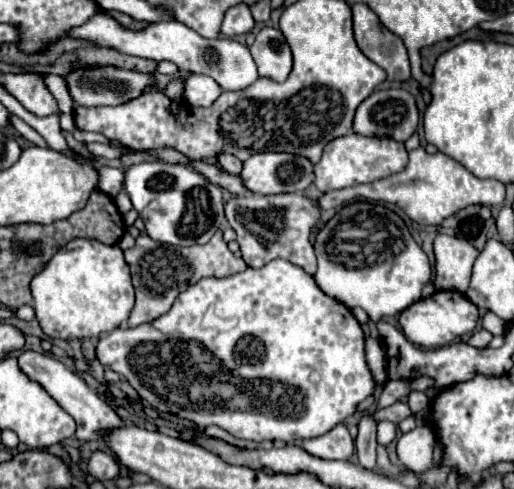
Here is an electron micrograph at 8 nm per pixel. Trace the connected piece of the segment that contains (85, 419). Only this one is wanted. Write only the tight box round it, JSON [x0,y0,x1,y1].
[18,350,122,440]

